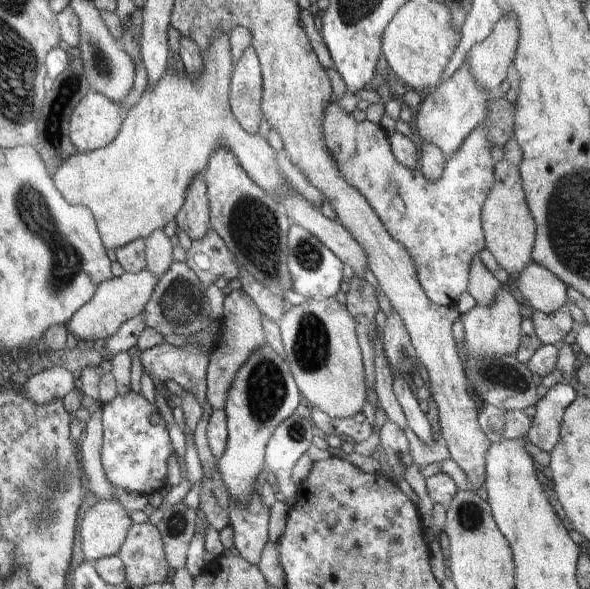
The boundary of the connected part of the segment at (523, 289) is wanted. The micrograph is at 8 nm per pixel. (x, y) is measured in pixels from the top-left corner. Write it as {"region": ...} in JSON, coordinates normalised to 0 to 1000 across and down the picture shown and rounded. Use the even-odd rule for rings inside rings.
{"region":[[[897,447],[868,477],[885,508],[893,509],[893,518],[927,537],[954,523],[961,513],[959,482],[915,448]]]}

